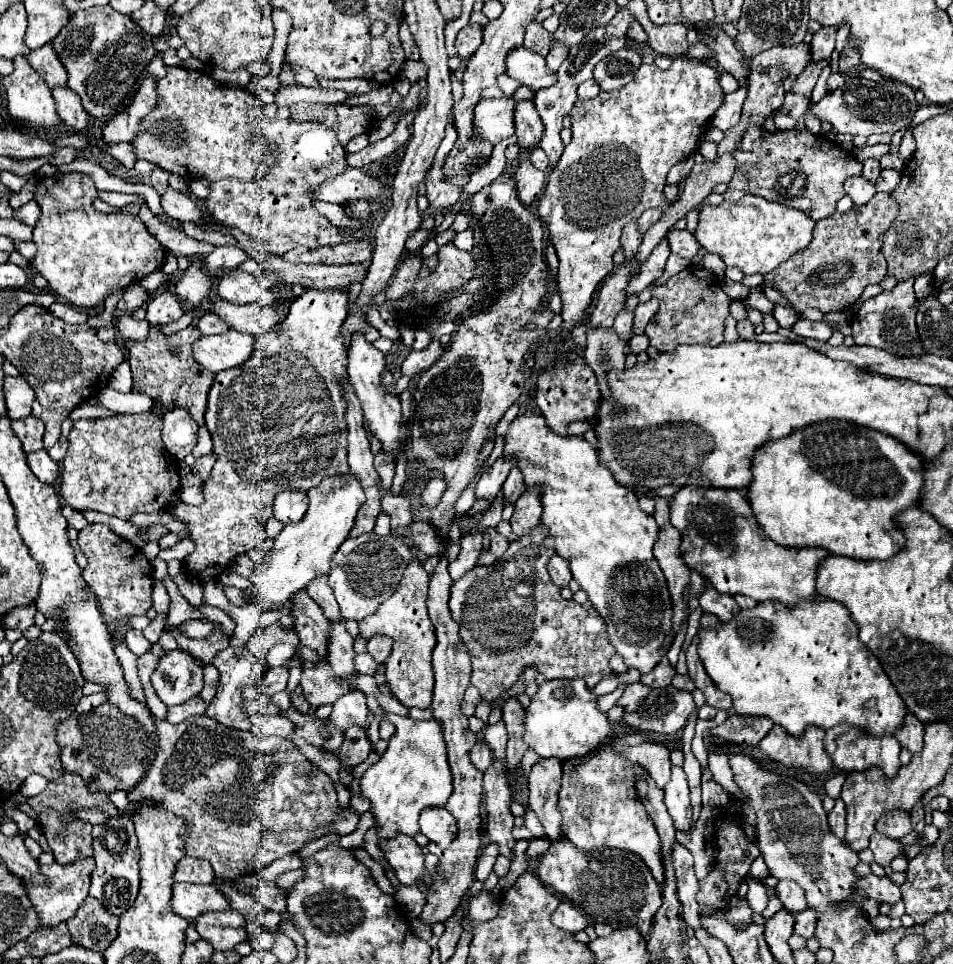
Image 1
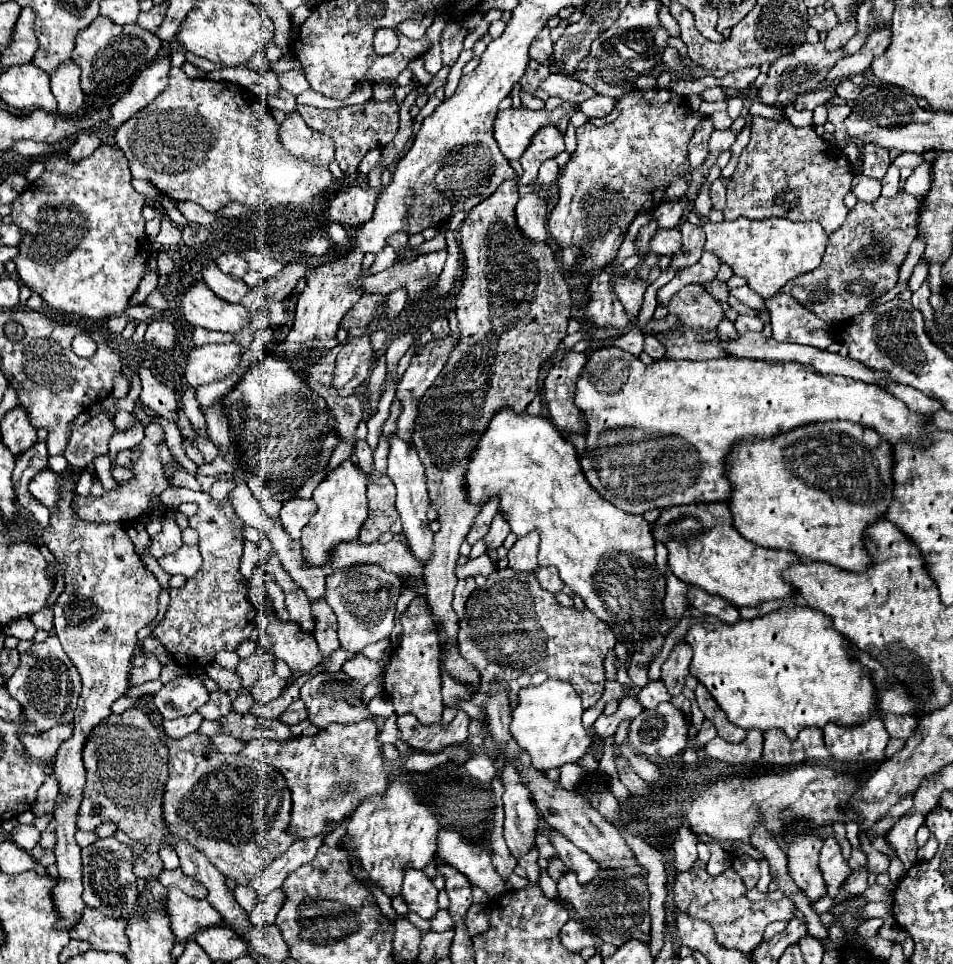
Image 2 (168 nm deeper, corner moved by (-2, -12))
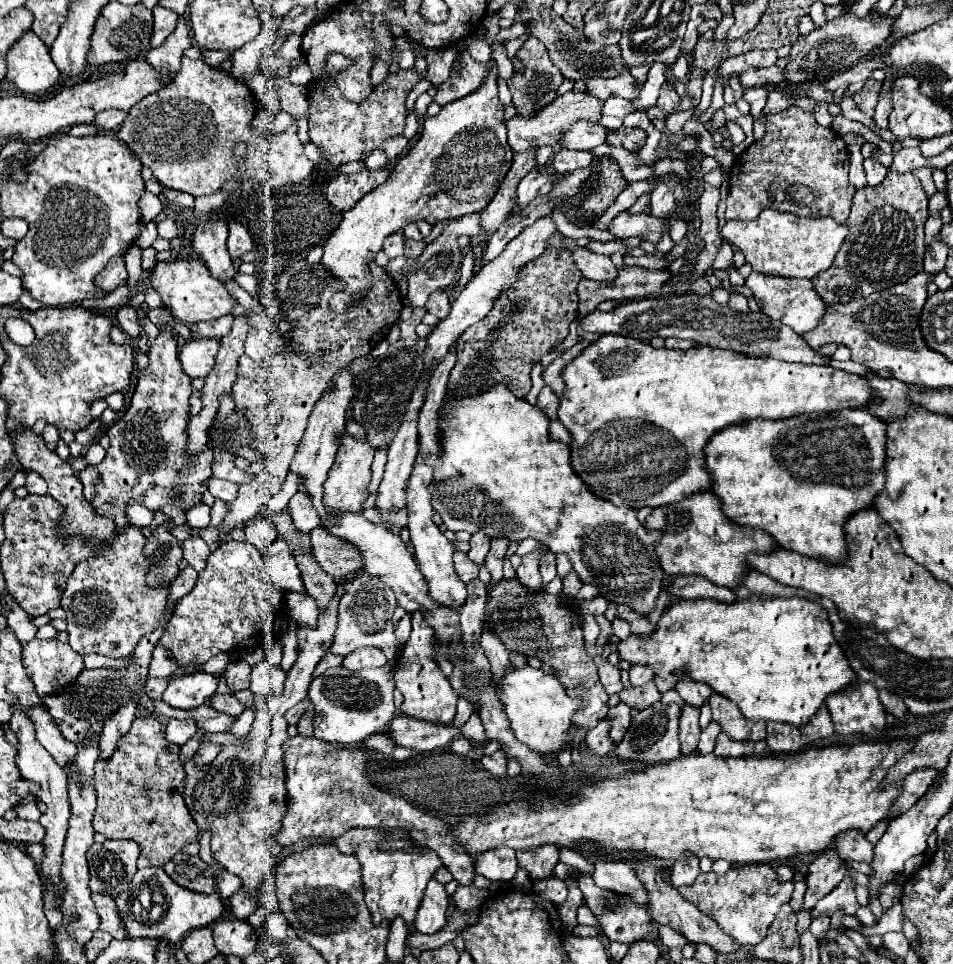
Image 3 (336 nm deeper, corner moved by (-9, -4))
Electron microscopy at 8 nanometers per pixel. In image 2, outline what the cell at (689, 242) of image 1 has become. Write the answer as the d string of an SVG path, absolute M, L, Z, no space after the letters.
M659 229L653 237L651 251L657 255L669 255L675 257L681 251L681 231L679 229Z

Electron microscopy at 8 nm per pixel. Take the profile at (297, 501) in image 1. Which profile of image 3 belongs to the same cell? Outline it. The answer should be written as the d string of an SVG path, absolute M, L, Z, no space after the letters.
M298 491L288 503L288 511L300 533L310 533L312 529L320 527L320 517L316 515L316 509L312 507L312 499L308 493Z

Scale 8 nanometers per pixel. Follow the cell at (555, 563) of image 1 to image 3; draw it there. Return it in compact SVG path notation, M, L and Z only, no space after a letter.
M546 551L540 557L540 573L542 573L544 583L548 583L548 581L552 581L556 577L556 555L552 551Z

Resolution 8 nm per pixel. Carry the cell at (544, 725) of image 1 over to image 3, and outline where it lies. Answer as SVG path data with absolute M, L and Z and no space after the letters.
M524 665L522 669L508 669L502 677L500 689L498 681L492 681L492 685L498 701L504 705L510 729L520 743L538 753L556 753L568 747L568 731L572 729L572 715L576 713L580 699L568 697L554 675L546 675L542 669Z

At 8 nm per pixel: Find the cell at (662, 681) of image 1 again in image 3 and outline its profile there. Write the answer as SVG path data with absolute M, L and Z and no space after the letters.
M648 681L642 687L628 687L620 693L620 701L626 703L628 707L632 707L632 709L638 709L638 711L652 707L654 703L660 701L660 697L662 695L656 691L654 681Z

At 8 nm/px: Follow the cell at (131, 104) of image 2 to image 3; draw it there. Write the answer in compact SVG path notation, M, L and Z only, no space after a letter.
M180 15L178 19L178 25L174 29L174 33L156 49L152 49L148 53L148 61L160 69L162 77L166 79L166 69L170 73L178 73L180 71L180 59L184 55L184 51L192 45L190 41L190 35L188 35L188 25L186 25L186 19Z

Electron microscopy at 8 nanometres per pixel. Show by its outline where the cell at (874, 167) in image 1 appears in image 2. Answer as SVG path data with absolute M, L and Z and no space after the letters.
M871 143L869 147L863 147L863 175L881 181L889 165L891 165L889 151L885 151L883 147L873 147Z

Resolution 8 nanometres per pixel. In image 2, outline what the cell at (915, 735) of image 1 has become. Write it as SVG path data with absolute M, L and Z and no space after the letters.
M885 715L883 723L891 737L903 739L903 741L907 741L917 729L917 719L909 715Z

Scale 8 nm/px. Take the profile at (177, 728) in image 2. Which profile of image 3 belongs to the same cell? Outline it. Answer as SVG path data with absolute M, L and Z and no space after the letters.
M170 719L164 731L164 737L174 745L184 745L194 735L196 735L196 723L192 723L192 719L186 719L186 721Z

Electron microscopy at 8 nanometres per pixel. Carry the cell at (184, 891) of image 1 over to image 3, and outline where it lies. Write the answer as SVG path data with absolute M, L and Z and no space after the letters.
M162 867L138 869L128 891L116 897L116 907L124 923L128 937L164 937L170 943L178 943L192 929L206 927L222 915L222 903L218 893L200 895L176 885Z

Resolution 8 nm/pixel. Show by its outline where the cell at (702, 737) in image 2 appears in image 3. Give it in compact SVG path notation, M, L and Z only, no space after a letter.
M712 721L700 735L700 743L698 743L698 753L708 755L714 751L714 739L720 733L720 725L716 721Z

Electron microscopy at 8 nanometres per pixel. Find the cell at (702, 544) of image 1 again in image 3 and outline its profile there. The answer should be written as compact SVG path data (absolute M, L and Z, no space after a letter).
M712 491L694 493L678 503L656 507L648 517L644 527L662 531L660 541L656 543L656 555L660 567L668 575L702 575L708 581L734 589L742 583L742 577L748 571L746 555L752 553L768 553L776 547L774 539L766 535L766 531L742 527L736 523L728 523L726 515L720 509L720 501Z

